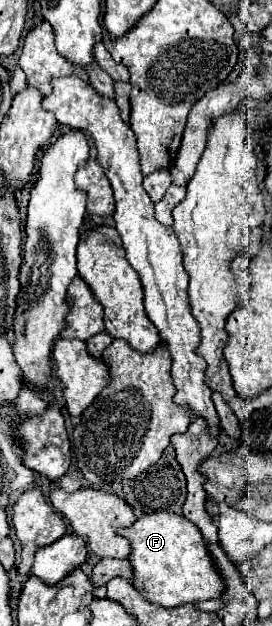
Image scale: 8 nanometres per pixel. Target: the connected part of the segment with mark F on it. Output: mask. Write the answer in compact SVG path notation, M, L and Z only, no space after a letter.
M154 511L118 533L132 545L132 581L148 601L162 607L178 607L184 603L214 599L226 591L226 581L218 571L214 557L210 555L208 541L202 537L202 531L184 515Z

